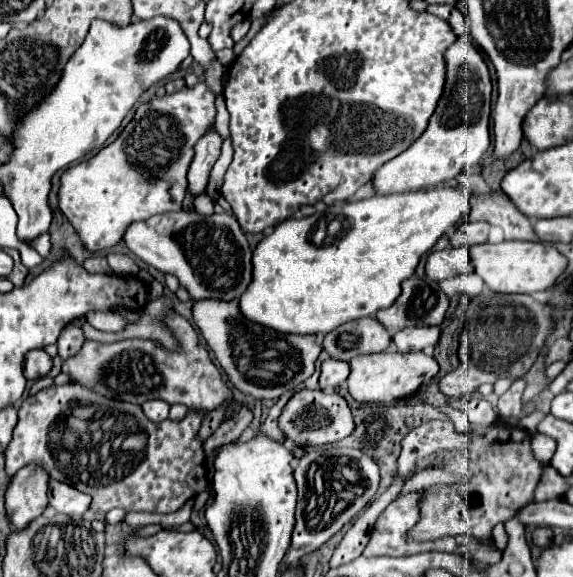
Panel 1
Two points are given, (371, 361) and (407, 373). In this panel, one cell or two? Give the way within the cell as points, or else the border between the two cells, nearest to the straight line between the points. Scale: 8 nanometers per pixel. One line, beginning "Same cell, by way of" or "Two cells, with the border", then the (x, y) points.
Same cell, by way of (389, 365)

